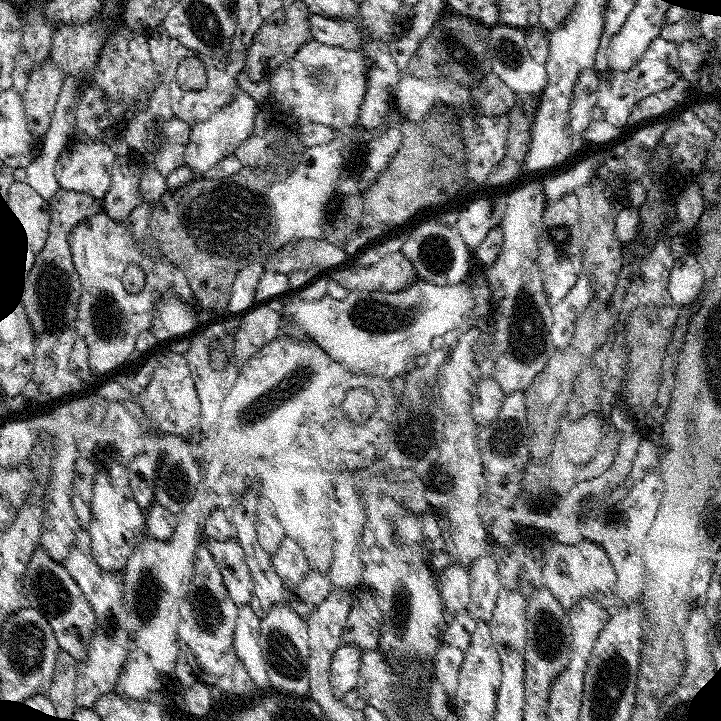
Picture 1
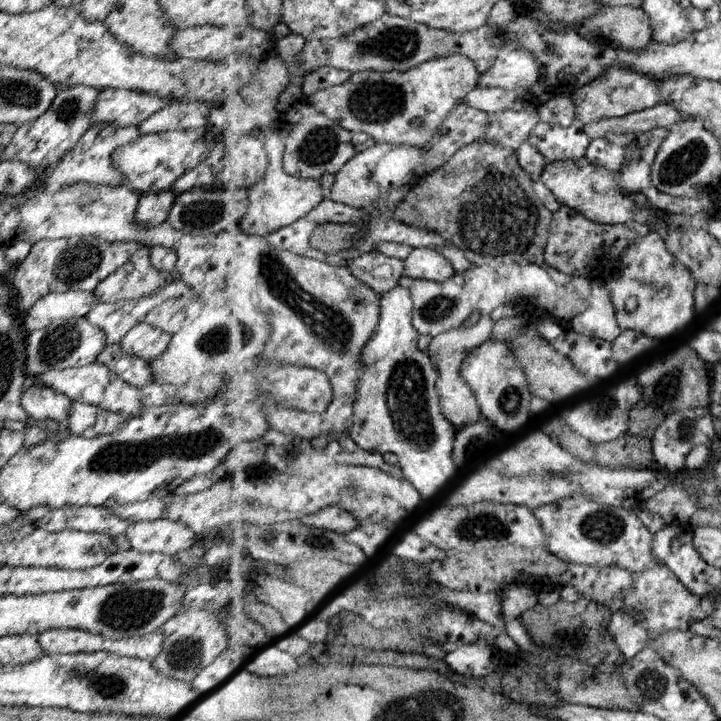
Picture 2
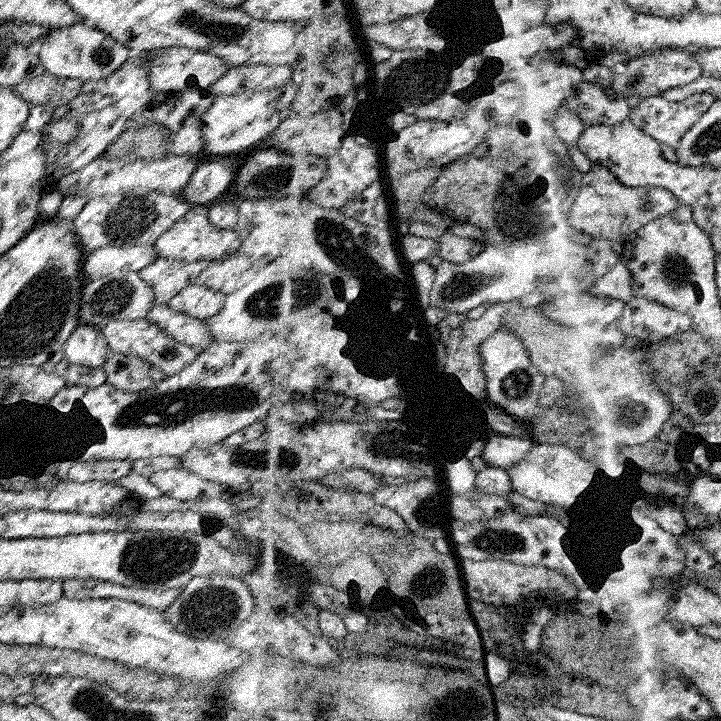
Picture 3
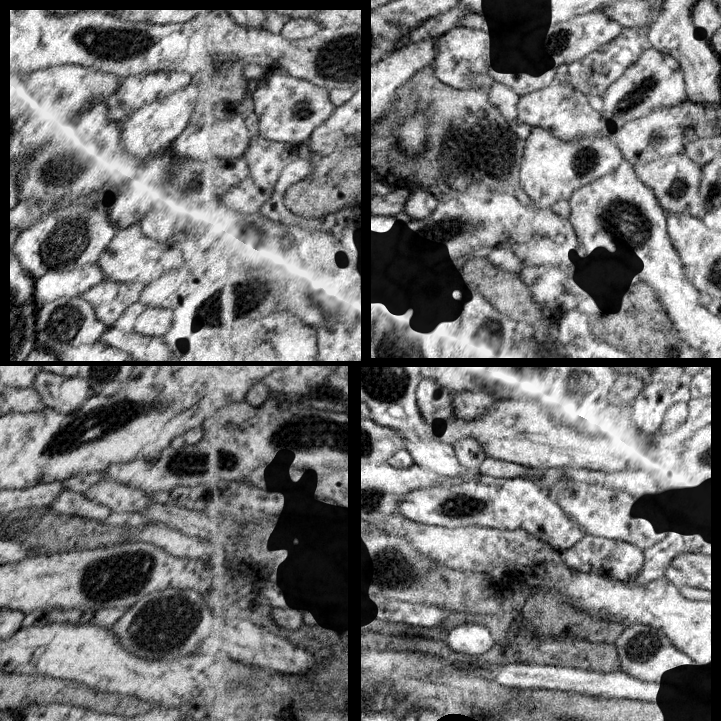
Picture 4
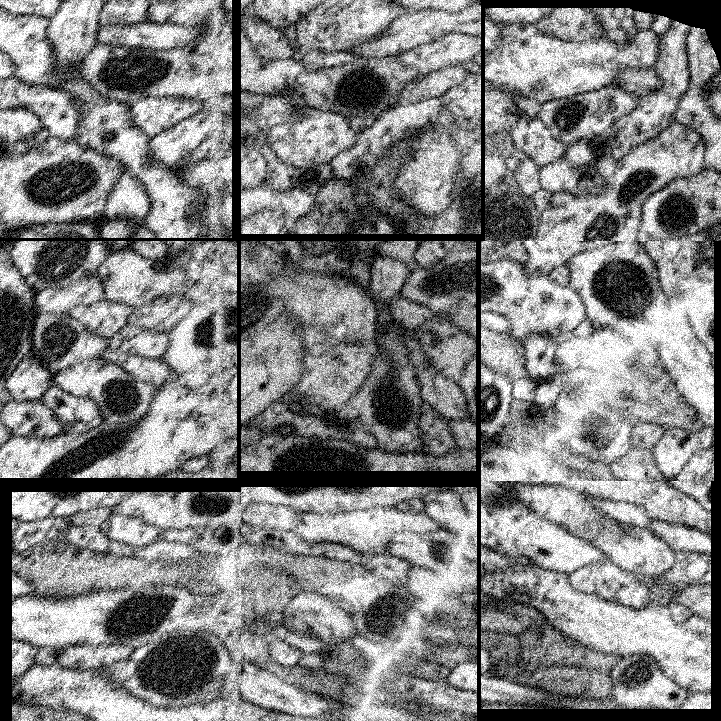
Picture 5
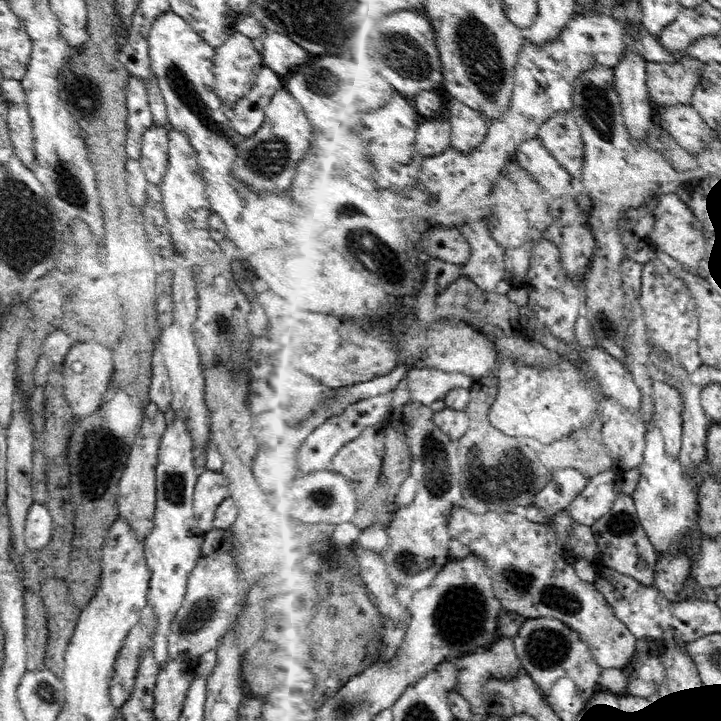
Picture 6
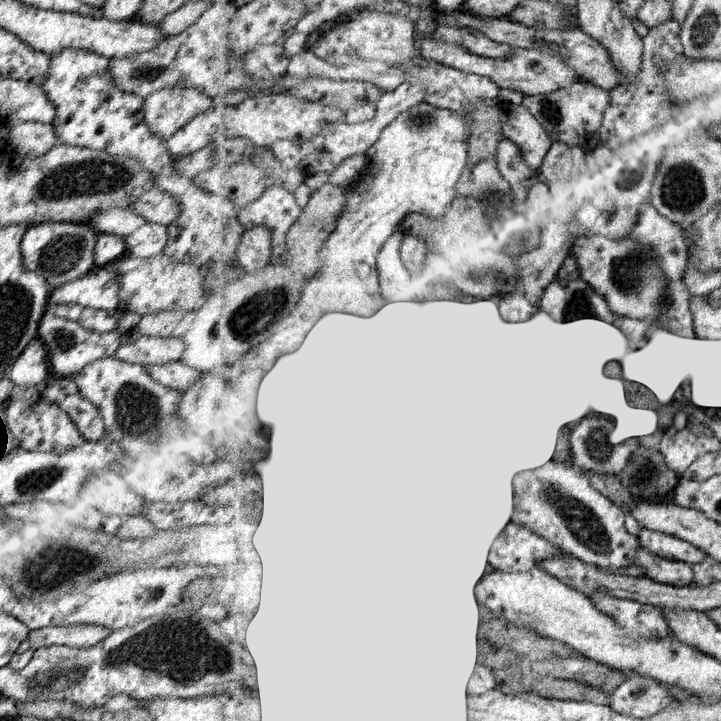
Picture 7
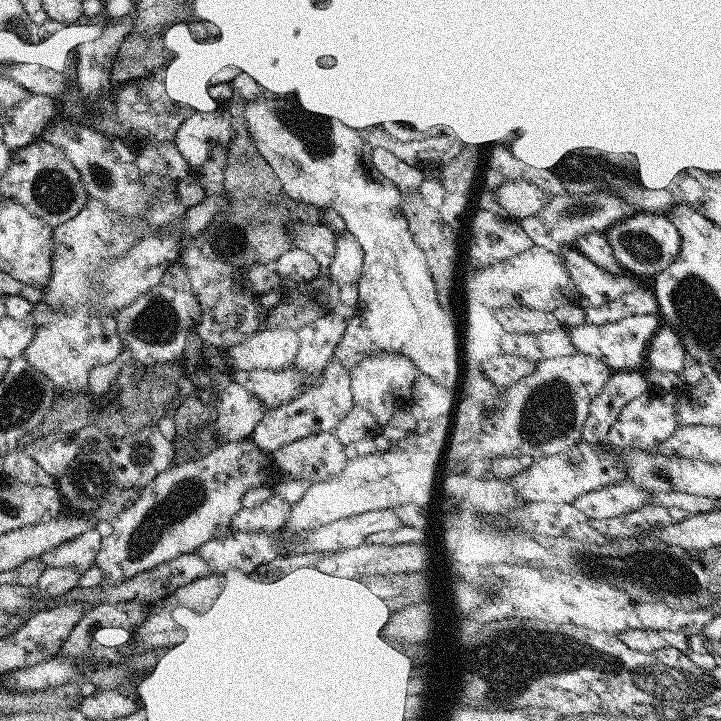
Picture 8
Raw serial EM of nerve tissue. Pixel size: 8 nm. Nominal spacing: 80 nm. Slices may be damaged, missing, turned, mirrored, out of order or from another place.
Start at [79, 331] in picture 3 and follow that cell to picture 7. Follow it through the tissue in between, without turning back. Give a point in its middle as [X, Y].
[31, 368]

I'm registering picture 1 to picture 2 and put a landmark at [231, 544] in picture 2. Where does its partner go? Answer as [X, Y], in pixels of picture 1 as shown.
[500, 520]

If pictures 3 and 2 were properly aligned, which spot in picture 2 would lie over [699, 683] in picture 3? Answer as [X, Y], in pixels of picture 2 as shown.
[693, 685]

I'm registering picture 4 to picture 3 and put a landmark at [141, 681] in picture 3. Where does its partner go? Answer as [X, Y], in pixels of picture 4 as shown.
[112, 698]

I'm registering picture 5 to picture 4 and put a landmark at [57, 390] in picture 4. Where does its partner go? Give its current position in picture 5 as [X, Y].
[67, 411]

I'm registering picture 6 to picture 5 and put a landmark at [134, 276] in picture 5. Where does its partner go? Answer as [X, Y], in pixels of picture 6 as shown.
[394, 131]

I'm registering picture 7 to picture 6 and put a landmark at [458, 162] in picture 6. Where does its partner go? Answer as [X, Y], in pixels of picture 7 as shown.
[174, 220]

